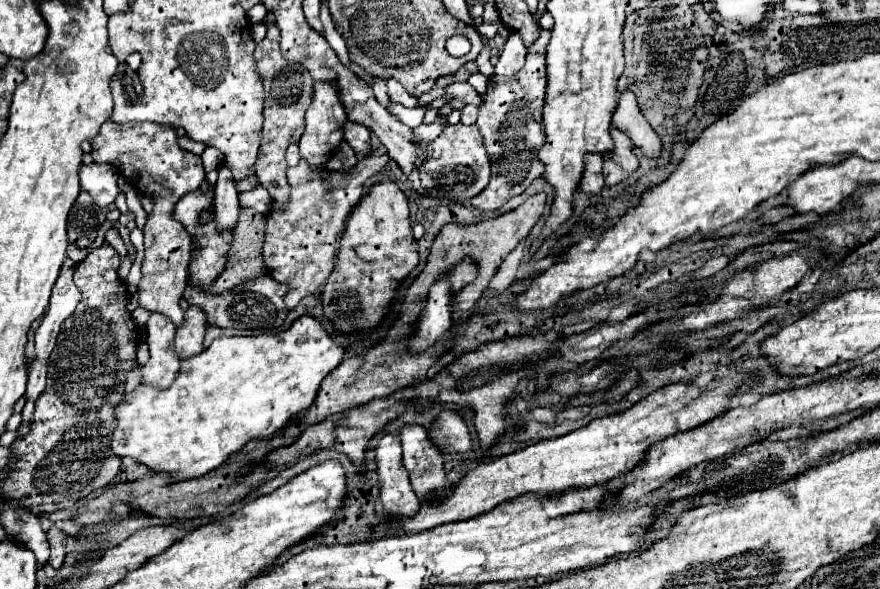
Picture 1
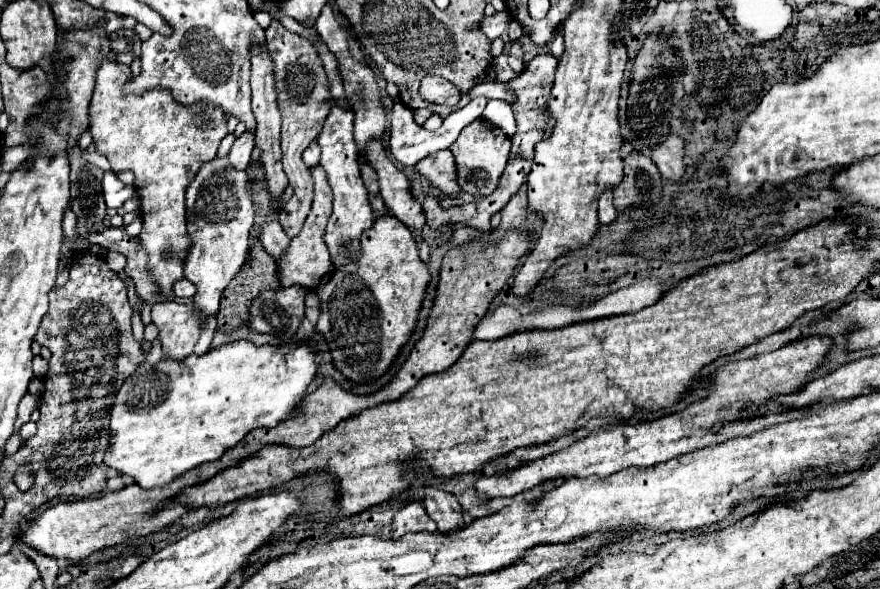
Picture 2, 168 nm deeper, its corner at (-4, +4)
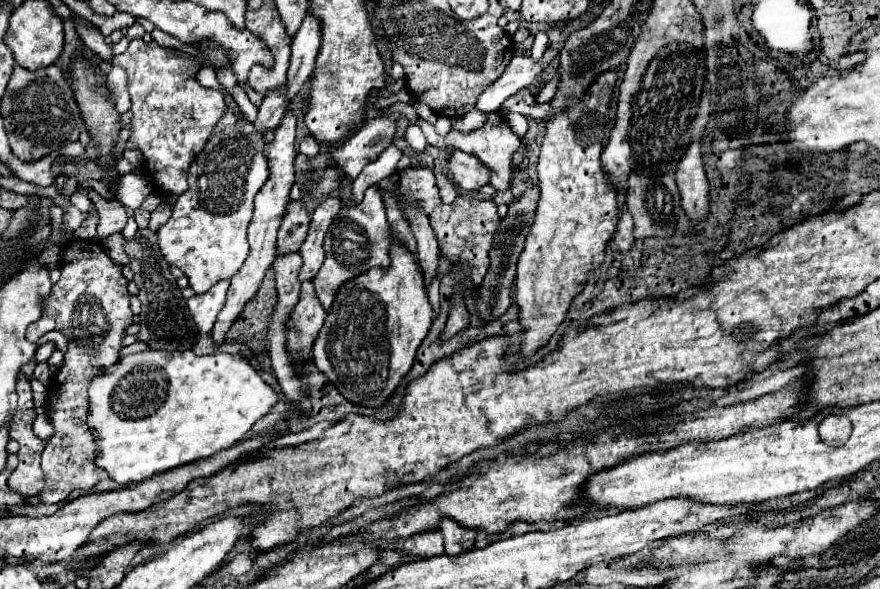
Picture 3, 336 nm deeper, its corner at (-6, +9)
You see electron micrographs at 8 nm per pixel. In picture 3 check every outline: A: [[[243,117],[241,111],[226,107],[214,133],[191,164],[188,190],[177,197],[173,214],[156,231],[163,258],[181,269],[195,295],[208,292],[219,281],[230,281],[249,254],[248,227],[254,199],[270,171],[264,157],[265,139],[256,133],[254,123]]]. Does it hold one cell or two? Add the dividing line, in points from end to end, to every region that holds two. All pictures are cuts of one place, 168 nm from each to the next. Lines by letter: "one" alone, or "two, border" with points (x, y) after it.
A: one

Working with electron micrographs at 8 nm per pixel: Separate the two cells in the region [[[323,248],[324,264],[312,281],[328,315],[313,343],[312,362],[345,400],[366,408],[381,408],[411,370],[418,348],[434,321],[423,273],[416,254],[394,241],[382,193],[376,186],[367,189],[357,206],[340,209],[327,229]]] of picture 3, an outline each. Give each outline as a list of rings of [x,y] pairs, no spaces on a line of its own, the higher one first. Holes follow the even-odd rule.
[[[376,186],[369,187],[357,206],[340,209],[327,229],[324,239],[324,264],[313,278],[314,289],[319,301],[329,311],[340,286],[375,267],[387,269],[391,265],[390,246],[394,238],[390,232],[382,193]]]
[[[393,241],[390,258],[391,265],[387,269],[371,268],[340,286],[323,328],[312,346],[312,362],[345,400],[373,409],[381,408],[393,396],[403,377],[411,370],[418,348],[434,321],[416,254],[409,252],[400,242]]]

